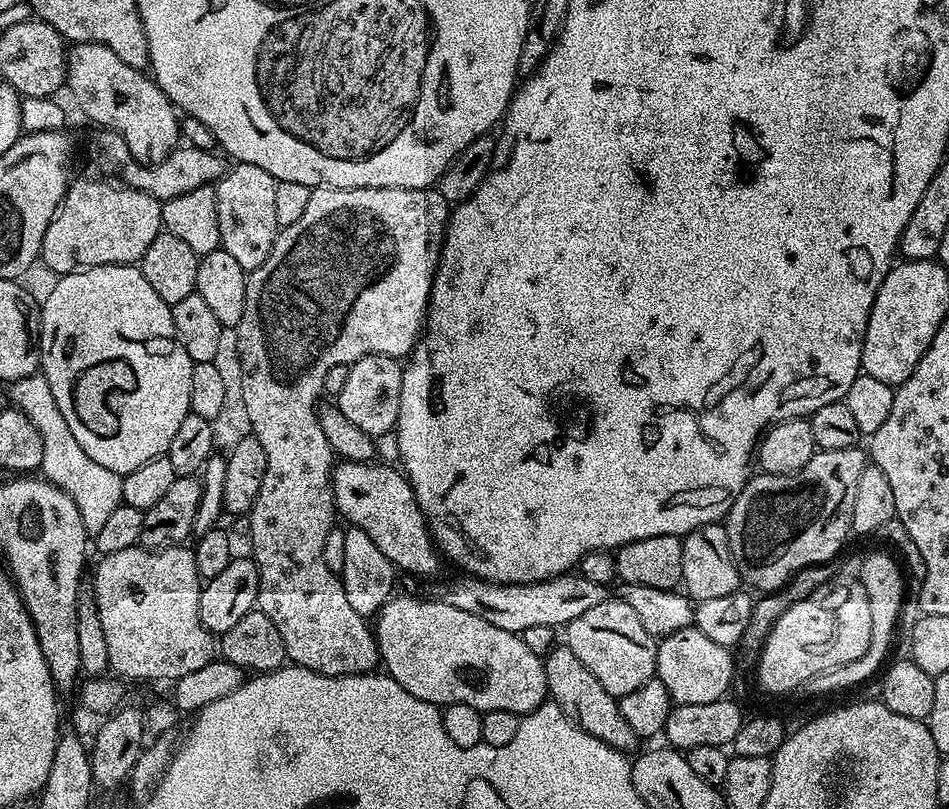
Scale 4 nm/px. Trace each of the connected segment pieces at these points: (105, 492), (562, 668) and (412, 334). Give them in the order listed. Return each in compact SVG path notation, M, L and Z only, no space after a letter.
M43 374L27 376L21 380L11 381L11 407L17 408L42 434L42 462L39 471L43 479L61 488L78 506L78 514L82 514L82 526L89 534L102 530L102 525L110 518L113 510L118 510L124 495L122 494L121 473L106 470L78 446L74 434L70 434L70 426L66 426L66 418L62 418L62 410L54 402L54 394L50 390L50 382L46 382Z
M553 646L548 655L543 657L543 662L551 703L557 704L565 716L570 717L579 728L586 730L586 734L606 742L606 746L625 754L637 751L638 738L634 730L630 730L626 718L622 718L619 699L608 693L602 682L598 682L598 678L594 678L594 674L590 674L590 670L582 666L582 662L578 662L574 650L567 646Z
M313 188L310 194L310 203L306 205L306 210L302 213L302 218L298 218L298 222L294 222L294 226L286 226L280 228L274 246L270 250L270 254L266 258L266 262L262 262L262 266L258 266L248 276L248 285L246 286L246 306L242 310L242 322L234 329L236 336L236 348L240 351L240 400L244 403L244 416L248 419L251 435L258 438L258 442L262 442L262 450L266 450L266 478L262 478L262 490L258 490L258 498L254 502L250 513L250 530L248 536L252 540L252 552L250 551L251 559L256 561L258 566L258 574L260 575L260 585L258 586L258 598L256 599L259 611L266 614L266 618L270 618L270 622L274 622L274 626L278 626L278 634L282 634L282 646L284 647L285 657L295 667L305 668L311 672L317 672L323 676L357 676L363 672L375 672L378 665L381 663L380 648L376 644L376 637L373 629L370 627L369 621L361 617L357 611L346 602L346 593L343 590L343 582L337 573L330 570L330 566L326 566L326 558L324 551L326 550L326 534L330 534L330 530L334 526L332 519L337 519L338 513L336 510L336 499L332 496L332 470L334 467L334 453L330 446L330 442L326 440L326 436L322 432L322 426L319 424L318 405L321 403L320 396L325 395L324 383L326 382L326 374L333 366L339 364L352 365L356 360L366 358L370 354L382 354L383 356L394 356L404 358L411 353L416 347L416 341L420 339L420 334L424 326L424 317L428 315L428 299L432 293L432 279L436 277L436 268L440 264L440 248L444 244L444 232L448 229L448 217L450 215L450 205L446 198L442 198L439 190L432 188Z

